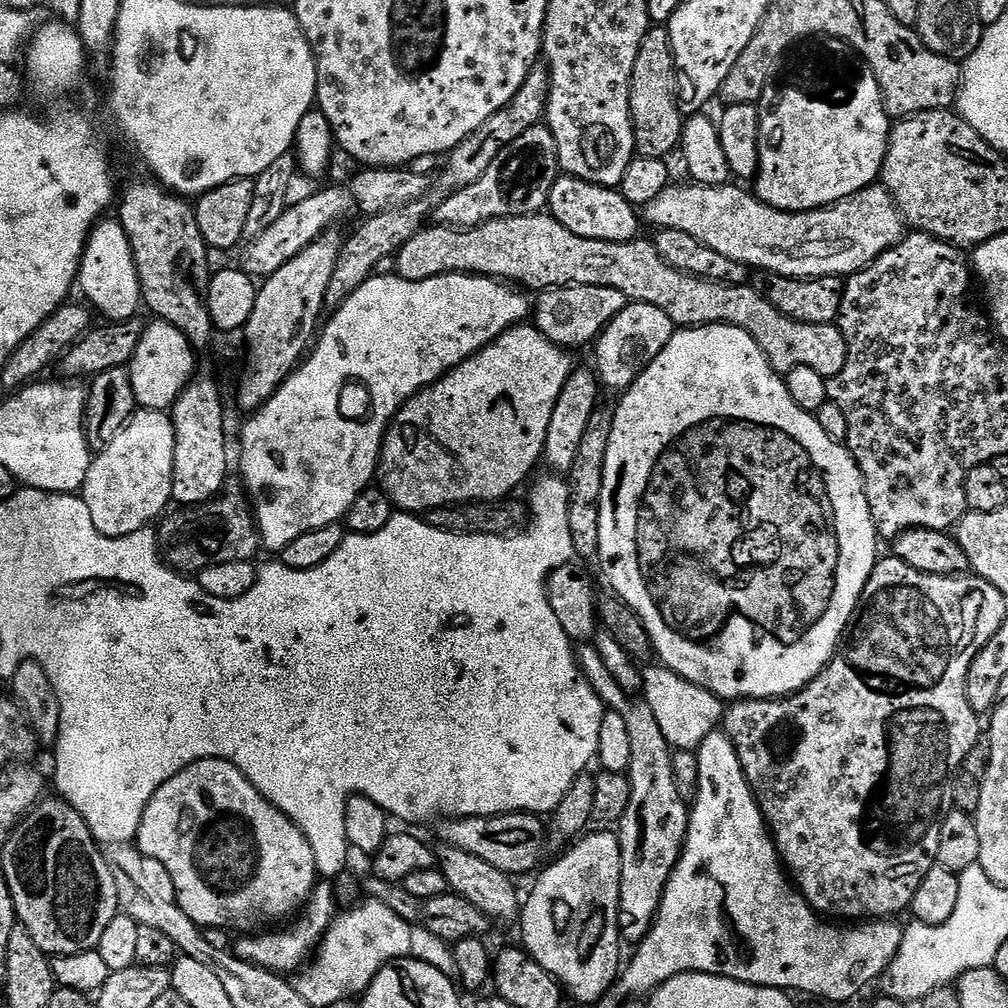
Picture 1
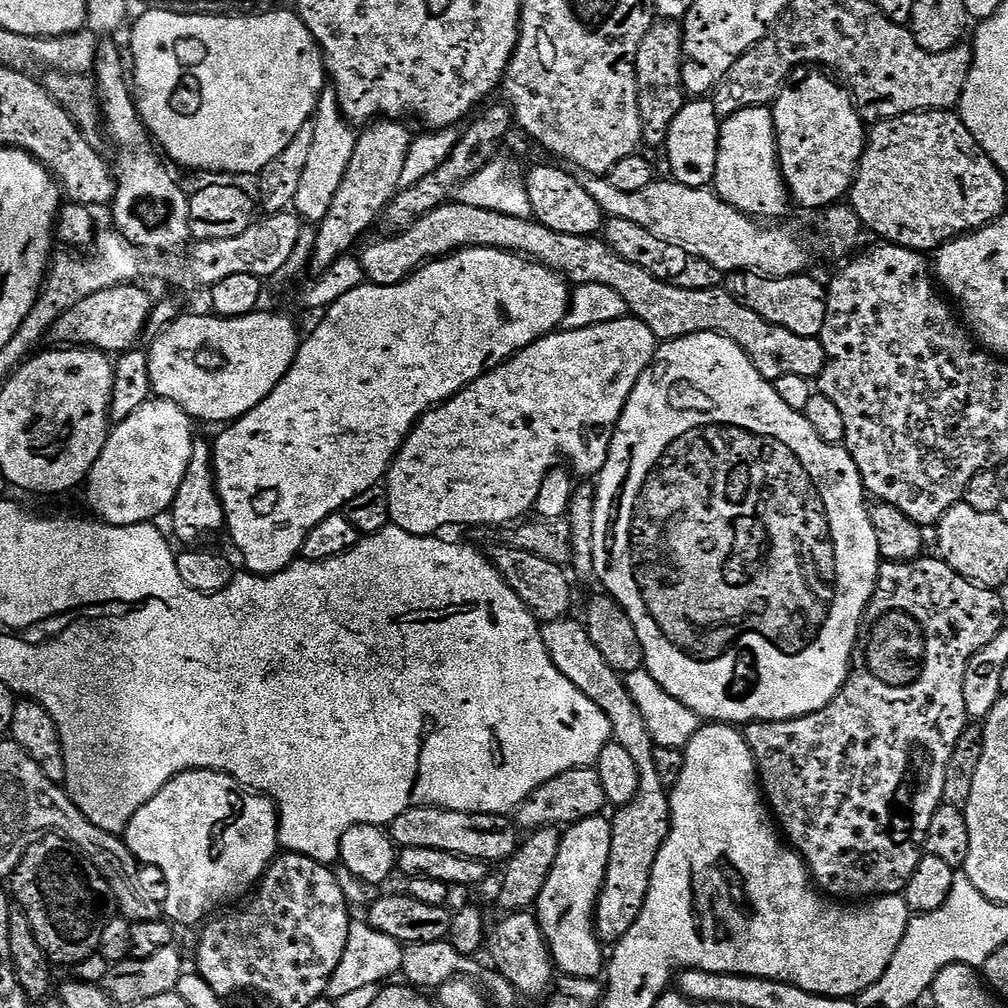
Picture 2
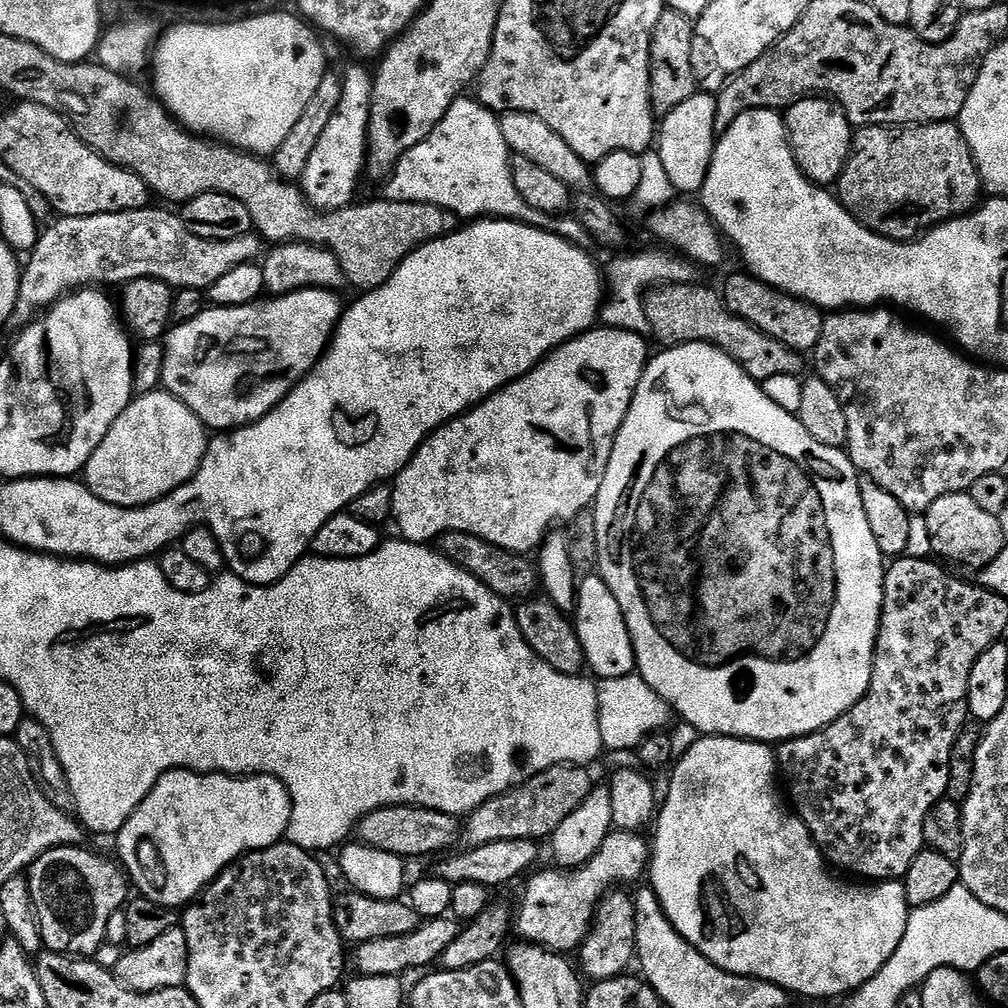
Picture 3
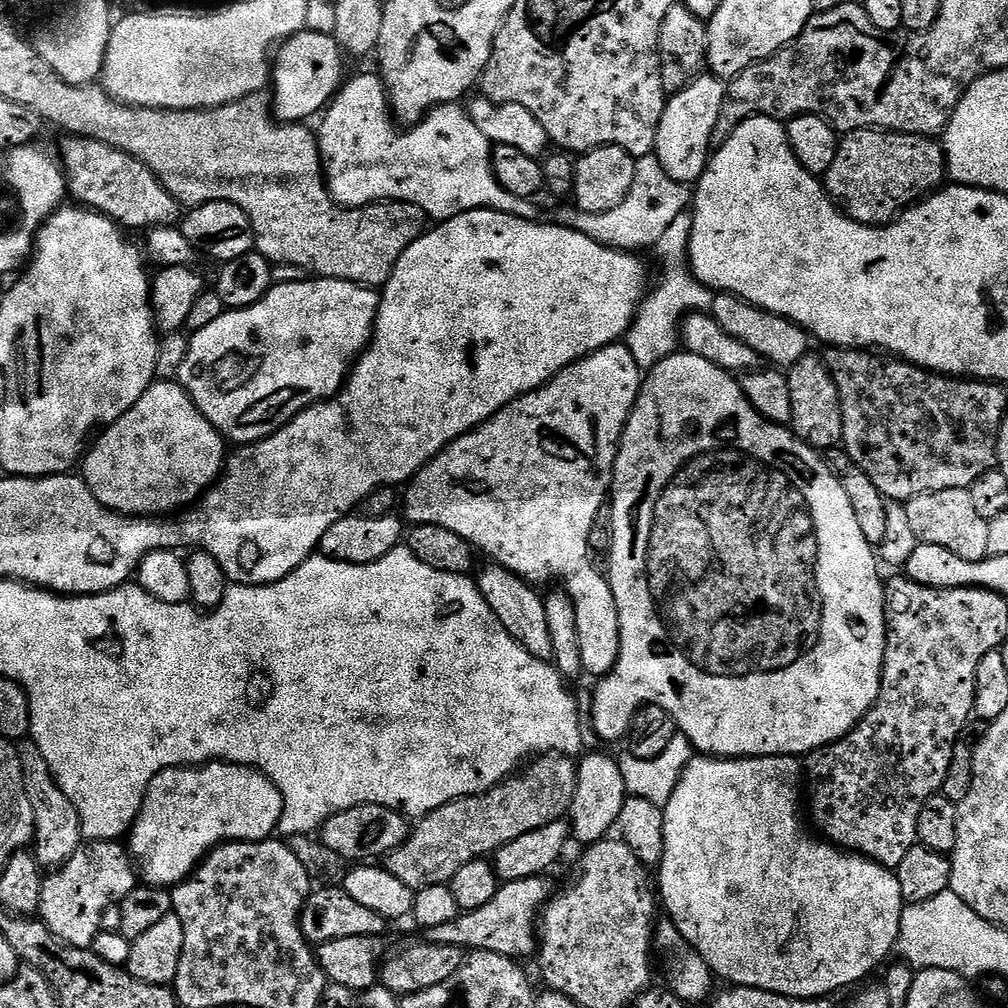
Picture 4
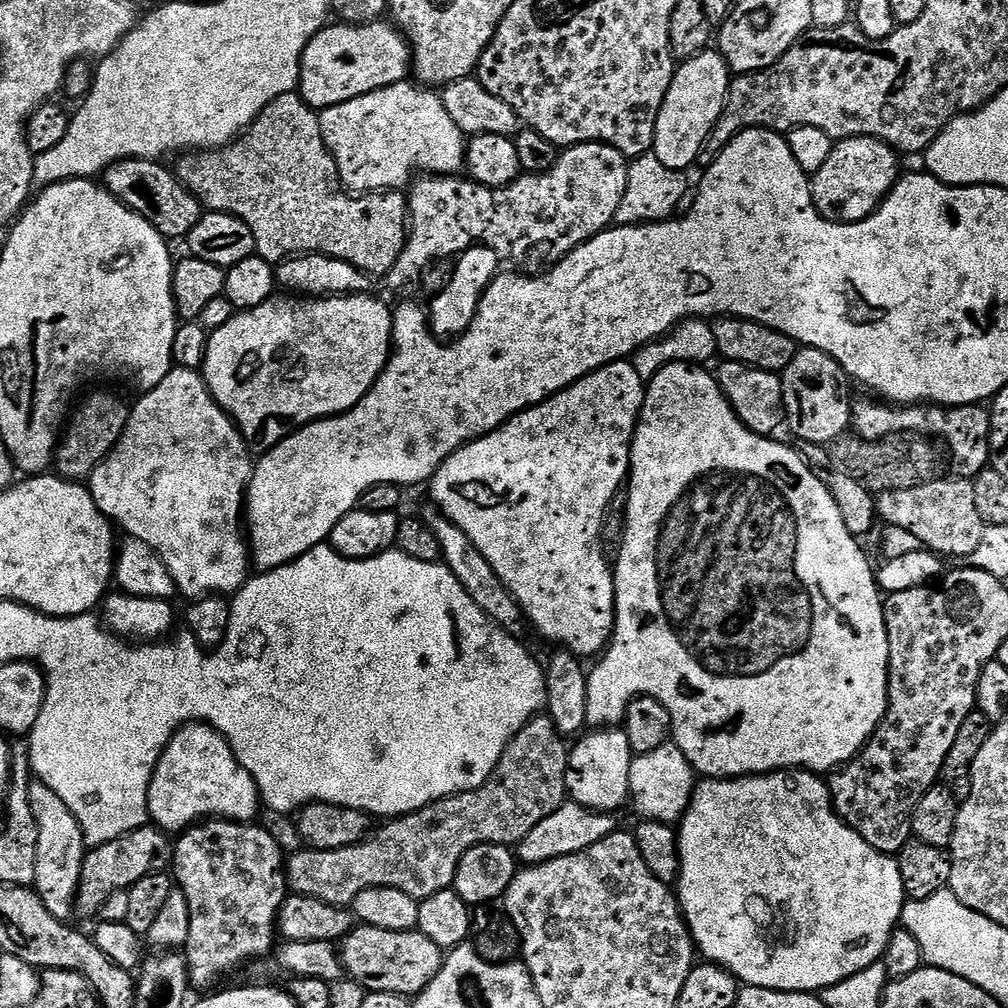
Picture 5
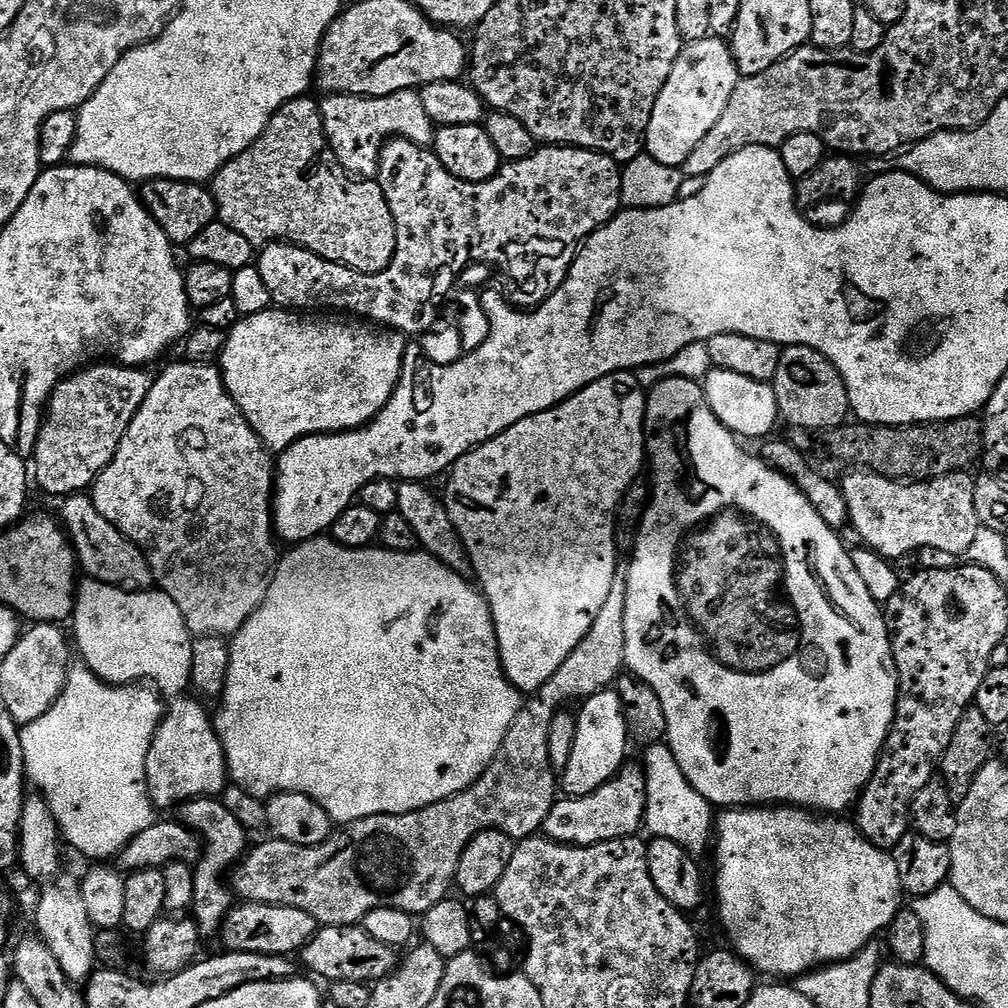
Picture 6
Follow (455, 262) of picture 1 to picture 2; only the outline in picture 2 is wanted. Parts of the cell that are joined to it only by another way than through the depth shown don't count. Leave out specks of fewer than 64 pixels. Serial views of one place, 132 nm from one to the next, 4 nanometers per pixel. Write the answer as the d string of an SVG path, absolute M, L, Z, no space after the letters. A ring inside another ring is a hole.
M463 202L452 203L440 204L409 228L388 234L392 236L385 240L369 239L363 245L364 253L360 252L358 256L365 277L373 284L394 286L413 276L416 269L432 260L451 256L463 248L501 248L515 252L517 256L537 260L563 276L569 285L601 284L618 290L629 313L637 320L646 322L657 341L677 340L699 332L729 336L748 355L750 362L754 362L758 374L773 382L786 374L815 381L826 366L826 354L819 339L802 338L802 334L790 334L790 330L782 330L782 326L766 322L722 286L710 290L682 290L654 278L654 274L642 270L642 266L626 262L626 258L614 254L602 238L562 234L550 230L550 226L542 226L534 218L514 218L514 214L502 214L498 210L486 210Z

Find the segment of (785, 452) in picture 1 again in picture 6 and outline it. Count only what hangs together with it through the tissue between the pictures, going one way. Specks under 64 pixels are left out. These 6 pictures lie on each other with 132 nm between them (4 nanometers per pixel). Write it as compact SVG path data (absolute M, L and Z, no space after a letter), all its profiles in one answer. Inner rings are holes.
M666 378L658 382L647 393L648 405L644 411L644 447L646 449L646 460L652 464L652 476L650 475L651 499L644 512L644 517L639 523L638 531L635 533L634 547L632 552L632 565L626 568L628 581L626 582L626 658L624 659L627 671L646 682L658 694L658 702L662 702L662 710L666 710L666 726L668 727L667 739L674 758L678 758L678 766L682 766L682 774L717 809L727 810L729 808L751 808L753 806L799 806L807 808L817 814L844 814L851 809L856 801L860 799L861 792L868 784L868 779L874 774L876 763L880 761L880 752L884 749L884 743L888 732L892 729L892 720L896 716L896 699L900 693L900 680L896 676L896 663L892 657L892 637L888 631L888 622L881 605L866 590L866 582L862 582L862 574L852 561L851 551L846 547L841 533L837 529L826 526L822 522L818 510L810 504L806 494L802 492L793 480L783 476L776 468L772 468L766 461L760 459L759 455L747 452L740 448L741 441L718 418L714 416L714 410L704 397L703 387L697 381L686 378Z

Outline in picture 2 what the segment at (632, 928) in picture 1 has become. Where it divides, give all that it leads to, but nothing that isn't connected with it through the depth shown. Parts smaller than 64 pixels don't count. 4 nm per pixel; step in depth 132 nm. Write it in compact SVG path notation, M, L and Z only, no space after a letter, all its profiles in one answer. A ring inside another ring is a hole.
M572 619L547 621L540 629L542 642L546 642L546 650L554 666L558 666L558 670L562 670L562 674L566 674L566 678L570 678L570 682L574 682L574 686L578 686L578 690L582 690L582 694L586 694L586 698L590 698L590 702L608 716L612 740L630 750L630 758L634 758L634 766L638 766L640 779L638 794L628 804L617 807L616 816L611 817L610 862L596 903L596 934L605 945L614 946L626 930L634 926L646 902L654 862L666 842L668 831L672 829L672 802L669 789L664 787L662 778L658 778L658 770L654 766L657 744L651 737L650 726L627 689L625 677L616 672L606 658L602 658L598 646L594 646L590 638L587 623L583 619Z

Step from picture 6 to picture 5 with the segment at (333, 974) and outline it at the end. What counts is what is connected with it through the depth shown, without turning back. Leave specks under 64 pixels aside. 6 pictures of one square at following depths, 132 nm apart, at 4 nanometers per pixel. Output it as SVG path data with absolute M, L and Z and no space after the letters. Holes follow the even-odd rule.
M363 924L339 941L340 962L347 979L361 984L367 992L385 992L414 998L437 977L444 966L444 950L417 929L394 931Z

